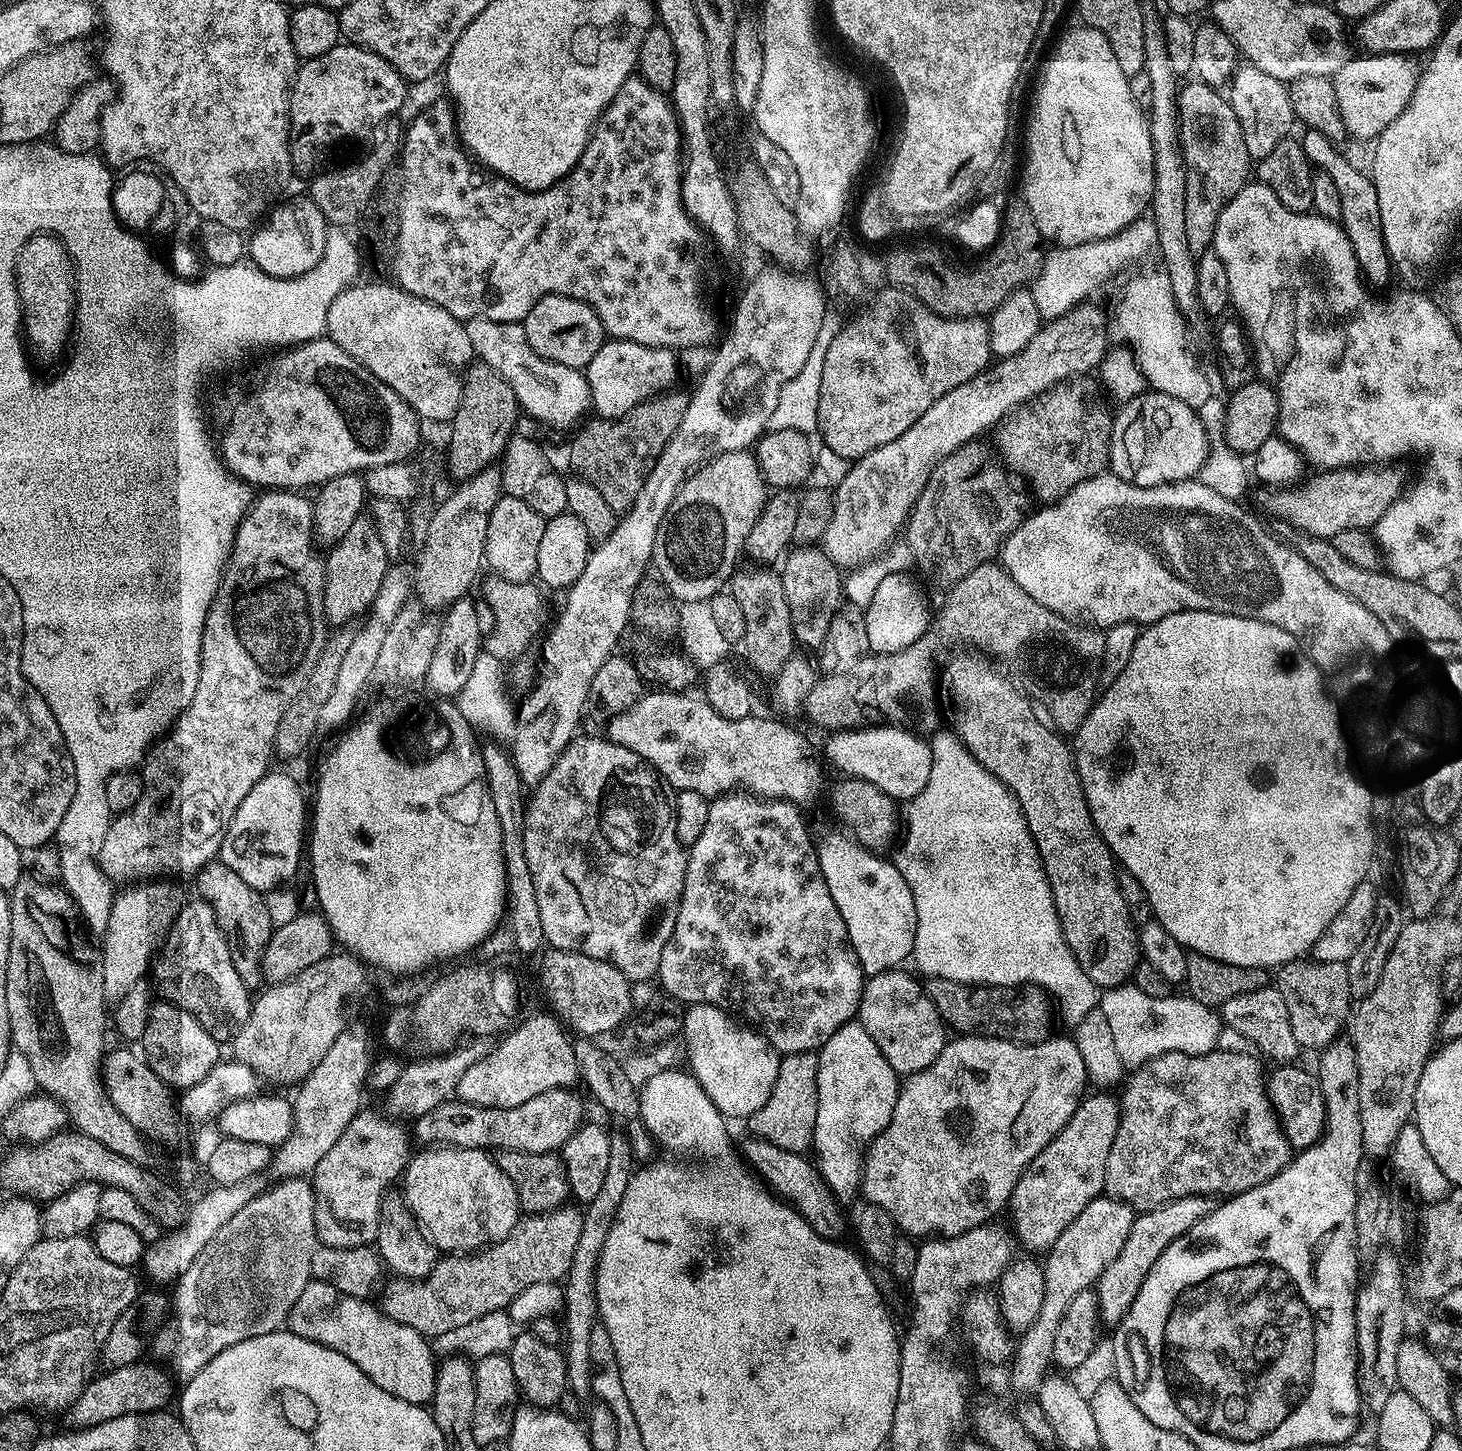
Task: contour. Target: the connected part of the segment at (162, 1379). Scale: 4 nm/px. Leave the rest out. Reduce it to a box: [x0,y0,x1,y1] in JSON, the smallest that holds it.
[62,1362,172,1430]

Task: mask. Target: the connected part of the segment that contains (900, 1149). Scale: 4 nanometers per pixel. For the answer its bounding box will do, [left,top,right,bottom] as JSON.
[862,1034,1089,1238]

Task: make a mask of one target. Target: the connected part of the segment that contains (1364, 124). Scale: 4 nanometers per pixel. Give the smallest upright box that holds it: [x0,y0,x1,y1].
[1331,52,1418,141]

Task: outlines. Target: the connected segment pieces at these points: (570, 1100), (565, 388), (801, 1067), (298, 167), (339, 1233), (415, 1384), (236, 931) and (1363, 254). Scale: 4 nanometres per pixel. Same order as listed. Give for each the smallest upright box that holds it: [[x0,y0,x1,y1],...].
[[414,1088,584,1154],[464,316,592,428],[746,1052,818,1154],[288,42,404,177],[310,1110,410,1248],[286,1280,438,1405],[194,862,273,986],[1299,129,1390,277]]

